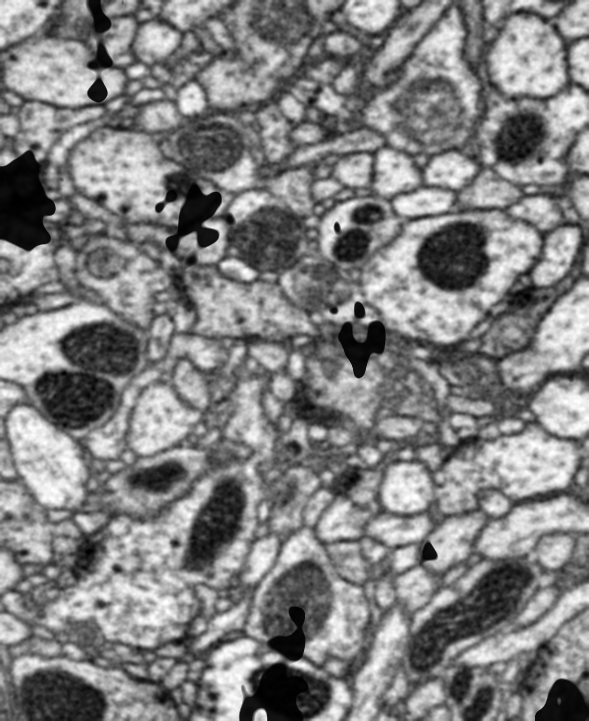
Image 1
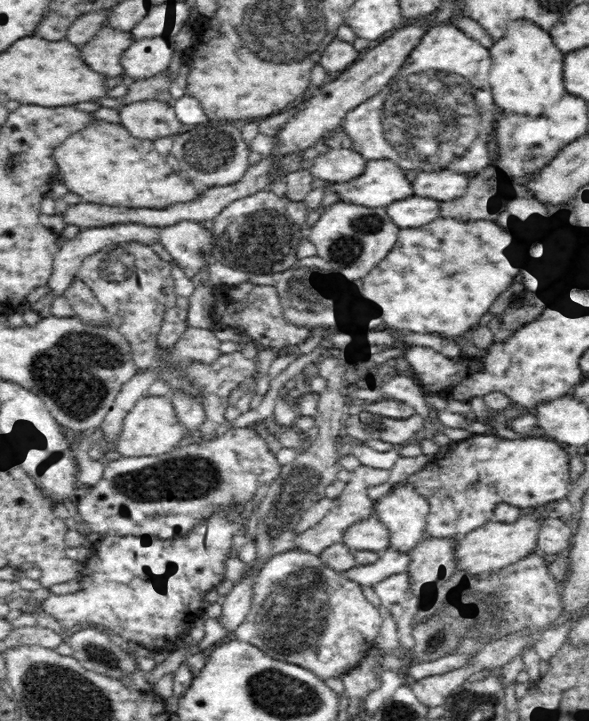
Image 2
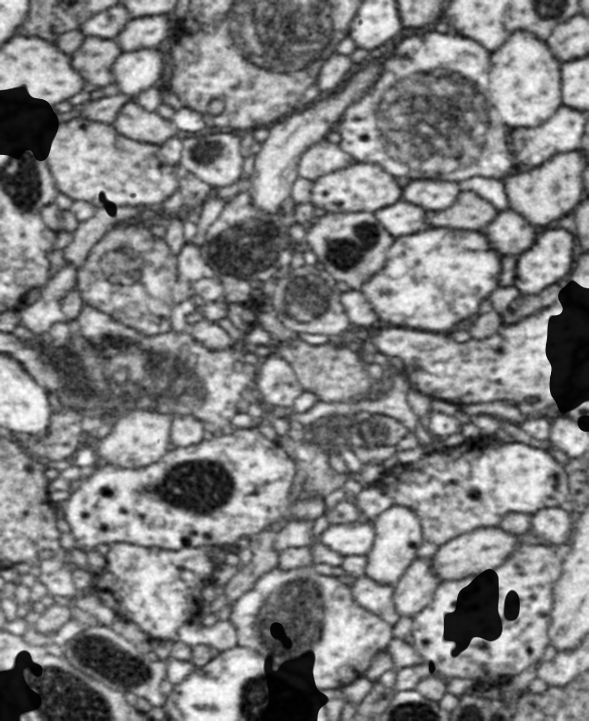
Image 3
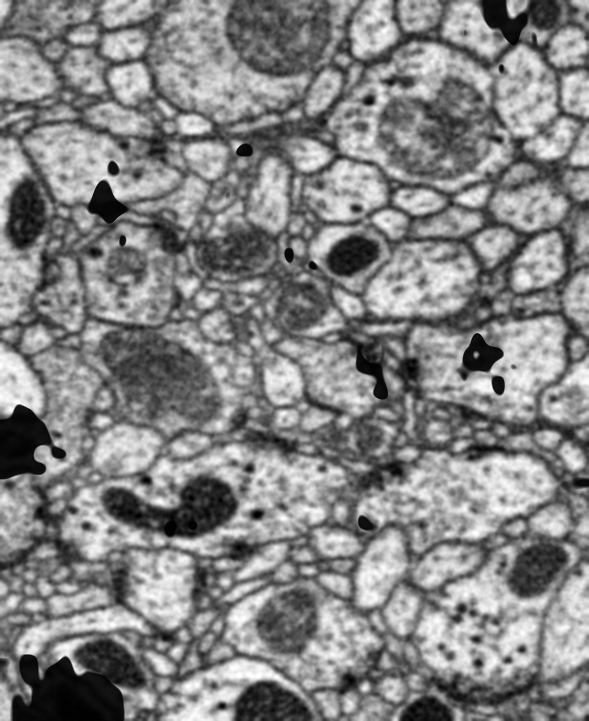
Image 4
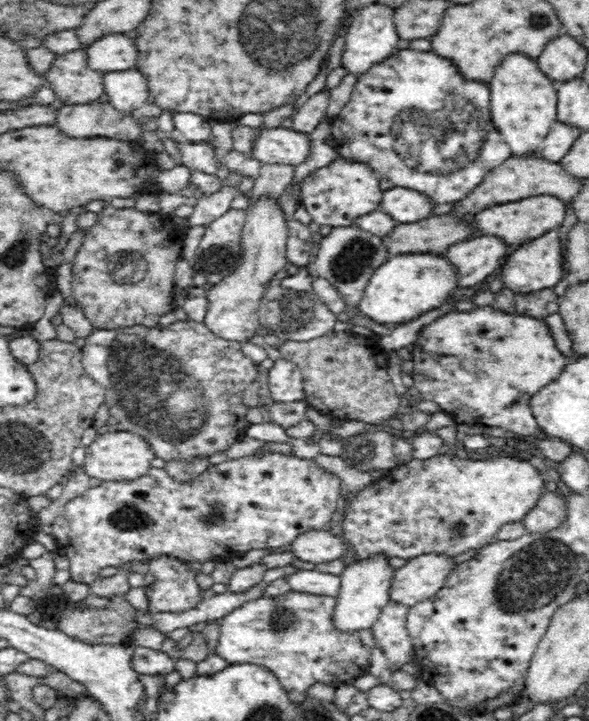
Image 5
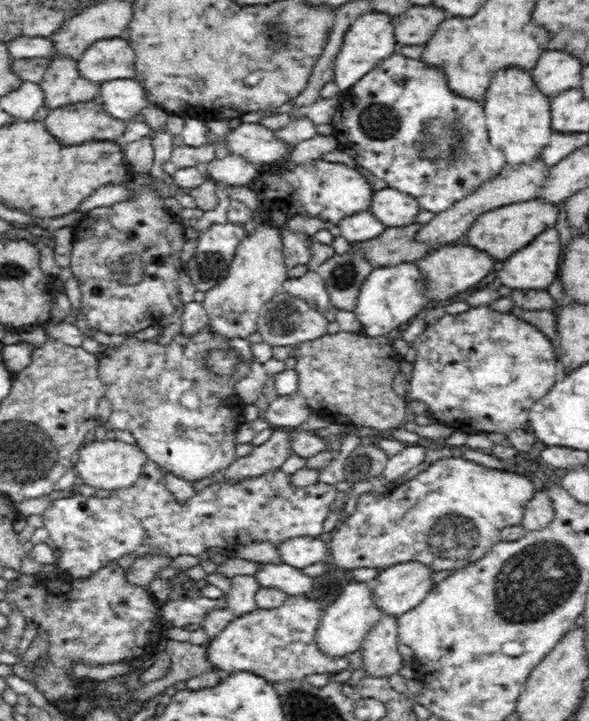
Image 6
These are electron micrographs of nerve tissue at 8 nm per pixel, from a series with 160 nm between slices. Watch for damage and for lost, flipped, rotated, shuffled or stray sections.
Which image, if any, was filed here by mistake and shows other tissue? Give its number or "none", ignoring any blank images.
none

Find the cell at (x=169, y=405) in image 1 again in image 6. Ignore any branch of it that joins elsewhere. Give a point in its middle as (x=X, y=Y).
(x=109, y=464)

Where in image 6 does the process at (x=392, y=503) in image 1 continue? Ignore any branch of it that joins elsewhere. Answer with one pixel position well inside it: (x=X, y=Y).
(x=345, y=623)

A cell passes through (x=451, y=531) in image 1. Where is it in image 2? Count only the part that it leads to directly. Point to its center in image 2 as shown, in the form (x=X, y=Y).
(x=432, y=562)

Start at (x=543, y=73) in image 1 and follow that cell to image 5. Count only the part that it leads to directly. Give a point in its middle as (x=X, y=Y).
(x=523, y=100)

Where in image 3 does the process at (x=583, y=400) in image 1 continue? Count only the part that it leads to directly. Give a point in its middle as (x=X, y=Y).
(x=573, y=437)

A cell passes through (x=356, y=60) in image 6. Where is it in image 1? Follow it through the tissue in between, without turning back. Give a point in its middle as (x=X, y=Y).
(x=373, y=5)

